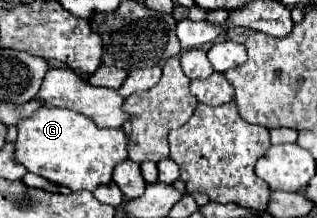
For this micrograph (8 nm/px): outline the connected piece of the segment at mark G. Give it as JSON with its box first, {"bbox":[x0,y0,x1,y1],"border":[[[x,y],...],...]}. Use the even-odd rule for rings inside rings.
{"bbox":[16,106,128,192],"border":[[[42,106],[32,118],[24,118],[18,124],[16,160],[26,166],[28,172],[38,174],[54,184],[68,186],[70,190],[94,192],[102,184],[112,182],[114,168],[128,160],[128,138],[116,128],[98,128],[84,114],[66,108]]]}

